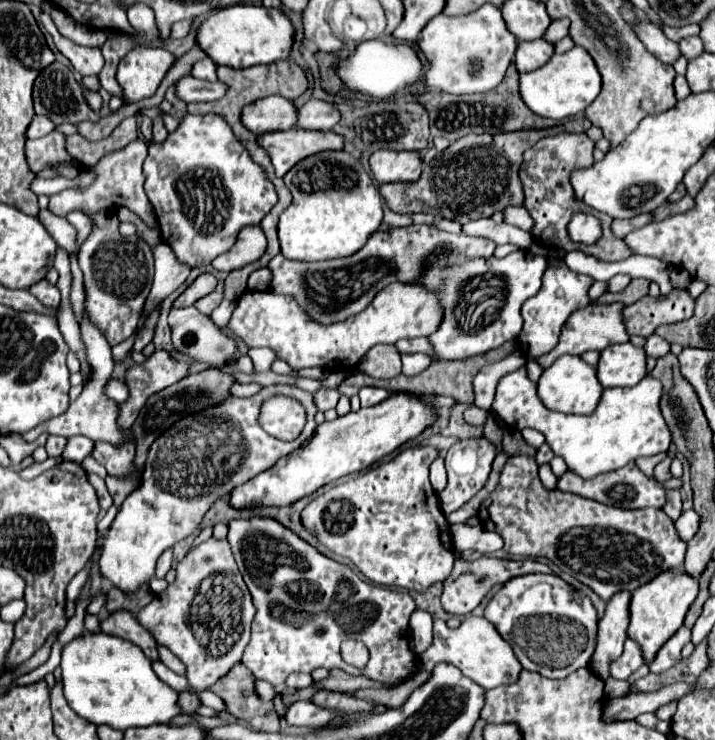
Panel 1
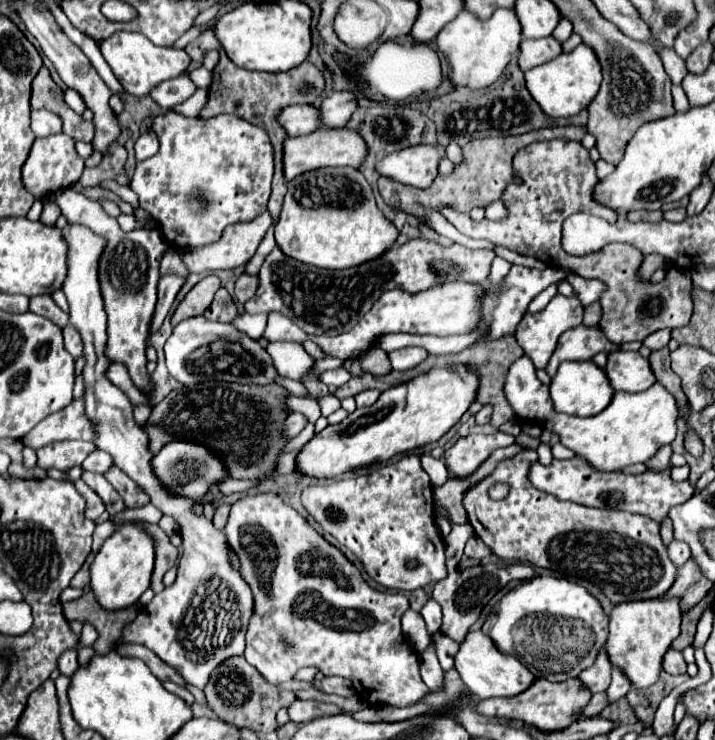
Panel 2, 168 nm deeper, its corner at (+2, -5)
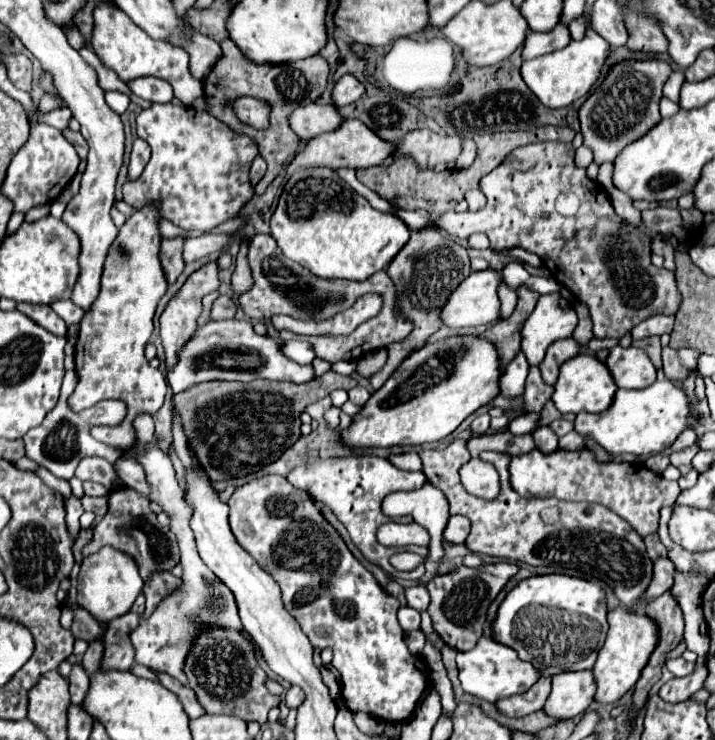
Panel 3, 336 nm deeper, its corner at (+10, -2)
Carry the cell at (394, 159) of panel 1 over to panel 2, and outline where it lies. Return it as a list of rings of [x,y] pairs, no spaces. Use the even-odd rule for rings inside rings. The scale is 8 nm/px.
[[[413,146],[385,156],[377,162],[375,170],[379,176],[387,176],[395,182],[415,188],[427,188],[437,176],[437,164],[441,156],[441,148]]]

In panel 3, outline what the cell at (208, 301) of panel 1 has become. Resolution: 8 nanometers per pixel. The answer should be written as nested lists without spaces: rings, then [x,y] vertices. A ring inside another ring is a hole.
[[[221,295],[213,301],[213,309],[211,309],[213,319],[217,319],[217,321],[219,319],[233,319],[235,313],[237,313],[237,303],[235,303],[233,297]]]

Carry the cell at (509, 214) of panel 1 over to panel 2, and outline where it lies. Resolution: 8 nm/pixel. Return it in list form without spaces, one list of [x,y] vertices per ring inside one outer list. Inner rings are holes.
[[[493,202],[487,210],[485,210],[485,218],[489,218],[489,220],[503,220],[503,218],[507,218],[507,206],[503,204],[503,202]]]

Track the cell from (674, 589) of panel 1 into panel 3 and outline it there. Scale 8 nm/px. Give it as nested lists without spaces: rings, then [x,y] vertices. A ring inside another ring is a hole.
[[[617,607],[617,609],[609,611],[607,619],[609,619],[607,641],[601,647],[597,663],[591,669],[593,677],[595,677],[595,685],[597,685],[593,699],[601,705],[615,703],[627,691],[633,689],[649,653],[653,653],[653,645],[657,645],[657,637],[653,637],[653,621],[649,621],[649,617],[645,617],[645,613],[627,613],[625,607]]]

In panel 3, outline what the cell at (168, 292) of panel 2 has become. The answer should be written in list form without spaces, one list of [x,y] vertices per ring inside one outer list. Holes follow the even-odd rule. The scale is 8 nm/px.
[[[177,235],[173,239],[163,239],[163,243],[161,243],[161,263],[163,263],[169,283],[173,283],[183,271],[183,265],[185,265],[183,241],[185,241],[185,237]]]

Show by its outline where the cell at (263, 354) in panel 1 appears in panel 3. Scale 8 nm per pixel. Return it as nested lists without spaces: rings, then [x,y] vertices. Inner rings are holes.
[[[287,341],[283,343],[283,353],[291,359],[291,361],[299,361],[301,365],[311,363],[315,359],[315,351],[313,345],[307,341]]]

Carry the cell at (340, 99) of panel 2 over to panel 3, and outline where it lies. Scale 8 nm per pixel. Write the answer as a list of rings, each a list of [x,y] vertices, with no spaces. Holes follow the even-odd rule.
[[[343,75],[337,83],[335,83],[335,89],[333,89],[333,103],[337,107],[343,107],[343,105],[349,105],[353,101],[357,101],[361,95],[365,93],[365,85],[353,77],[353,75]]]

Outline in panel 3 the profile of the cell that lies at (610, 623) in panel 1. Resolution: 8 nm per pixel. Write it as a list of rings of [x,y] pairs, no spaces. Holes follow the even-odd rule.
[[[591,671],[585,673],[557,673],[551,677],[551,693],[543,705],[545,715],[555,721],[569,721],[581,715],[593,703],[593,675]]]

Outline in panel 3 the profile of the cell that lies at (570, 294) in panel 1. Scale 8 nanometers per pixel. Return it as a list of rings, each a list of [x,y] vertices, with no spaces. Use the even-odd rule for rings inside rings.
[[[559,293],[543,295],[521,331],[521,351],[525,353],[529,365],[539,365],[547,347],[559,339],[571,337],[575,327],[577,313],[571,303]]]

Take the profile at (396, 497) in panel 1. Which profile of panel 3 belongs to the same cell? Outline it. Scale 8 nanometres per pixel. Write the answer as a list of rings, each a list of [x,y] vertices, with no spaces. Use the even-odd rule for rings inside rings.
[[[349,455],[349,457],[331,457],[331,459],[319,459],[311,465],[299,465],[293,471],[287,473],[287,481],[301,489],[307,491],[315,501],[325,503],[327,507],[333,509],[333,513],[341,519],[341,523],[347,527],[353,543],[361,549],[361,553],[373,561],[375,565],[383,567],[387,573],[391,573],[393,577],[401,577],[407,581],[419,581],[425,573],[425,565],[419,563],[413,571],[403,573],[397,571],[389,559],[393,553],[399,551],[411,551],[417,553],[421,557],[425,557],[429,551],[427,547],[383,547],[375,533],[379,529],[379,525],[389,523],[389,521],[397,521],[397,523],[413,523],[413,517],[397,517],[397,519],[389,519],[387,515],[383,515],[381,511],[381,501],[395,491],[415,491],[419,487],[425,485],[425,475],[421,471],[401,471],[395,465],[391,465],[387,459],[377,457],[377,455]]]

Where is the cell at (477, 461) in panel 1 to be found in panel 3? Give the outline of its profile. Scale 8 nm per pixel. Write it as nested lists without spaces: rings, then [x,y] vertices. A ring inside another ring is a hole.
[[[525,413],[525,415],[511,421],[511,431],[517,435],[531,433],[537,427],[537,421],[539,421],[539,413]]]

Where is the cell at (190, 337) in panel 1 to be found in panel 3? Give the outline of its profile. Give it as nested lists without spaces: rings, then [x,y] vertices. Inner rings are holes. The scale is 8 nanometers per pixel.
[[[211,321],[205,327],[197,329],[191,337],[187,349],[181,349],[181,357],[177,369],[167,373],[167,383],[171,385],[173,395],[185,391],[187,387],[203,381],[227,379],[227,381],[255,381],[255,379],[271,379],[271,381],[291,381],[291,383],[307,383],[315,379],[313,365],[299,365],[287,359],[281,351],[281,345],[267,335],[257,335],[249,321]]]

